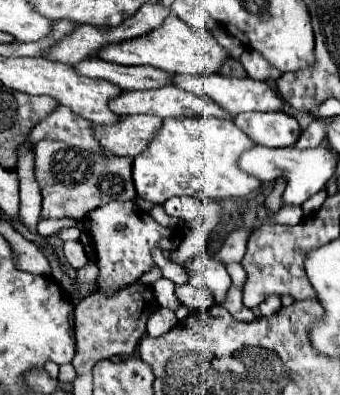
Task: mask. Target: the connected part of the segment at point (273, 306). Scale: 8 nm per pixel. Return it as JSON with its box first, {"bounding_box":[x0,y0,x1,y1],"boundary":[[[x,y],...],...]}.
{"bounding_box":[260,296,282,318],"boundary":[[[270,296],[268,300],[264,300],[264,302],[260,304],[260,314],[268,318],[268,316],[274,316],[280,308],[282,308],[282,306],[280,306],[280,298],[278,298],[278,296]]]}

